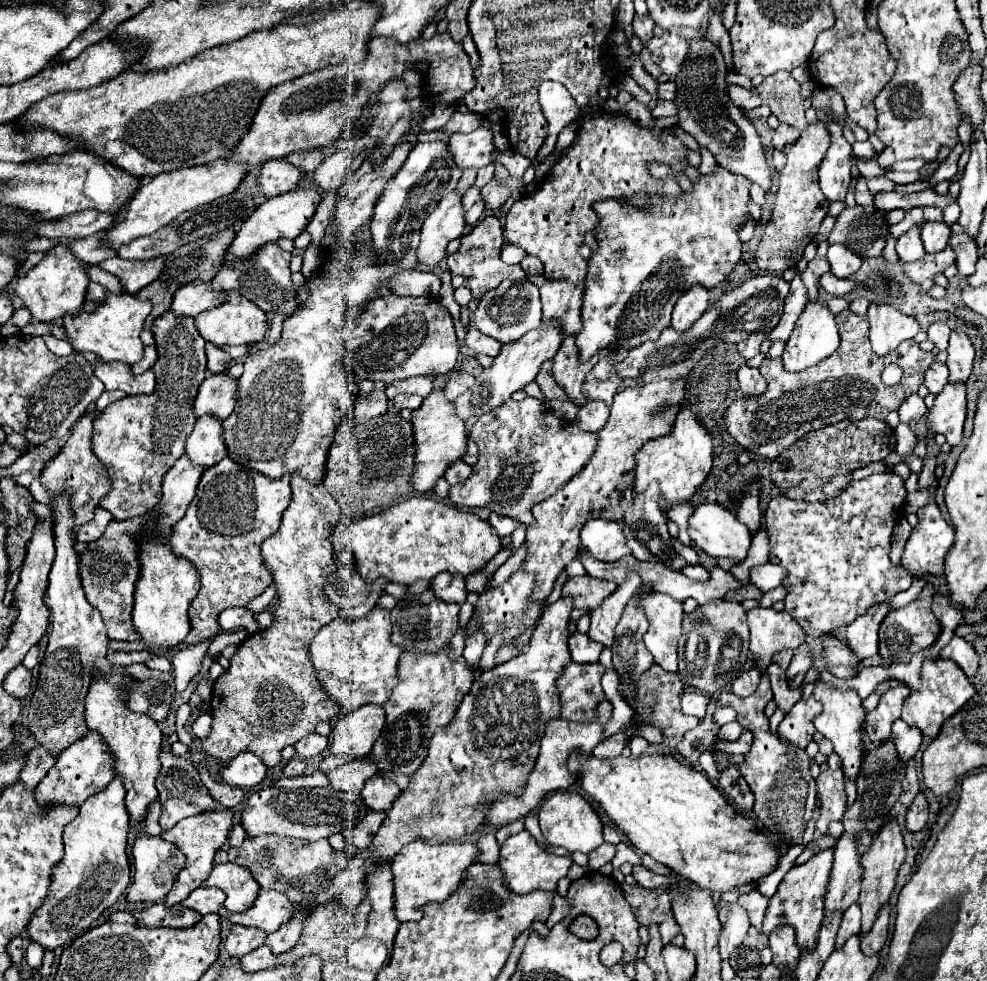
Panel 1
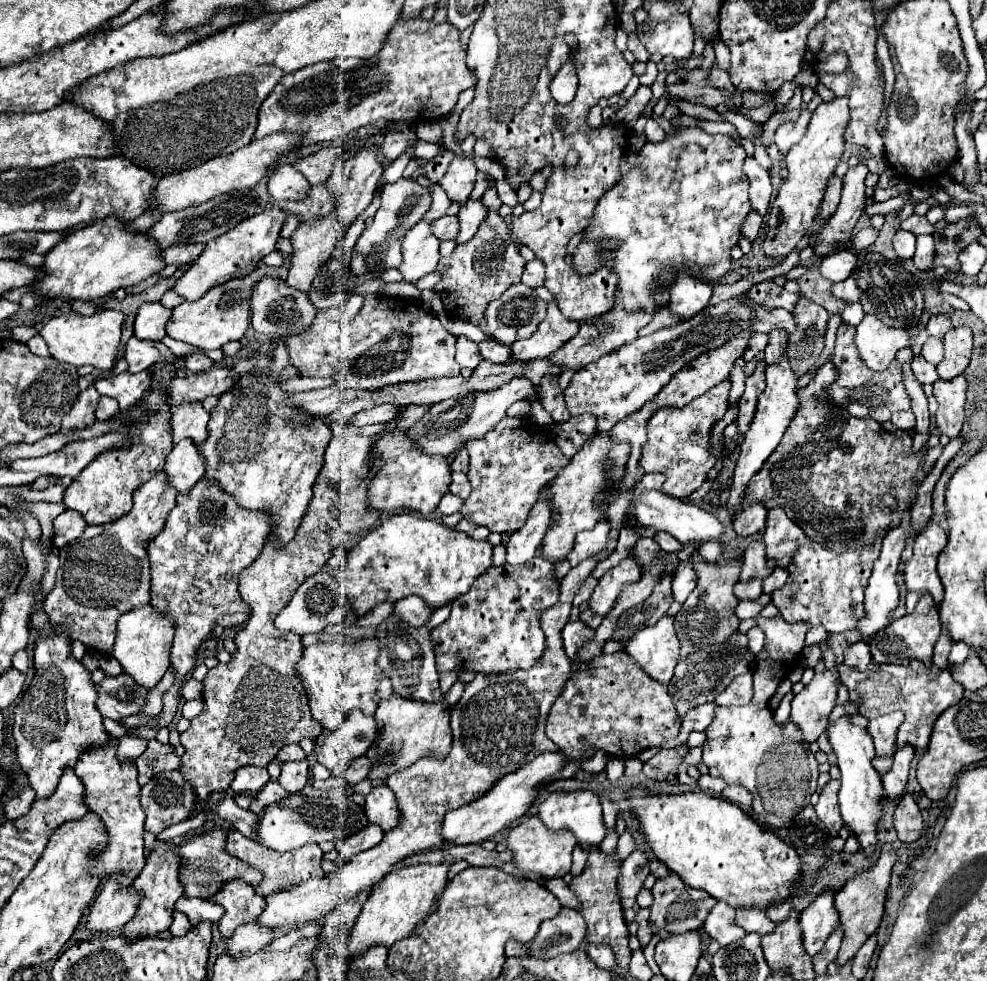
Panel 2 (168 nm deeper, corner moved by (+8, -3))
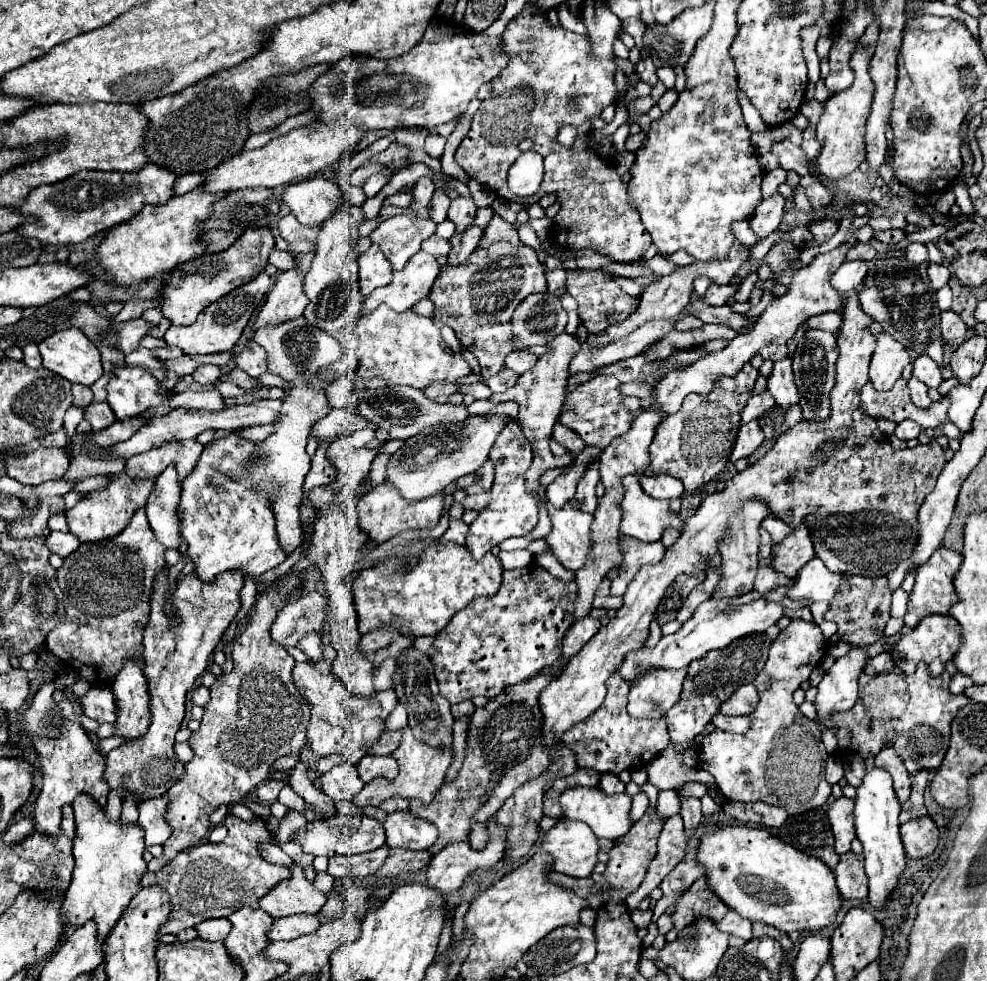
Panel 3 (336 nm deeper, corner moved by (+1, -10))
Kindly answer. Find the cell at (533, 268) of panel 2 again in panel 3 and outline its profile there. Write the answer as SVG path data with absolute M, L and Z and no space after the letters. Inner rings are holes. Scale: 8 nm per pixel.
M562 269L546 271L548 293L554 293L554 295L562 295L562 293L564 293L564 279L566 279L566 273L562 273Z

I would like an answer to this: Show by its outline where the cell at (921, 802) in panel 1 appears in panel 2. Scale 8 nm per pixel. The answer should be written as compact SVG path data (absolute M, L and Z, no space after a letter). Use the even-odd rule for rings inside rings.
M905 794L897 808L895 808L895 830L899 834L899 840L901 842L917 842L923 834L923 818L921 818L921 812L919 812L919 806L917 802L913 800L911 794Z

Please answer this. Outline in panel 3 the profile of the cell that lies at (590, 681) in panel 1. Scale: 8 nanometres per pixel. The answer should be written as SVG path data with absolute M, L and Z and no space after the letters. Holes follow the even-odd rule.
M614 673L610 681L606 683L608 695L600 709L596 709L590 717L576 723L568 731L562 733L560 741L574 751L576 763L582 769L594 769L598 773L620 773L620 771L634 771L634 769L646 769L654 755L658 757L670 743L668 737L668 725L666 717L658 719L634 719L626 711L626 695L630 689L630 683L622 679L620 673Z

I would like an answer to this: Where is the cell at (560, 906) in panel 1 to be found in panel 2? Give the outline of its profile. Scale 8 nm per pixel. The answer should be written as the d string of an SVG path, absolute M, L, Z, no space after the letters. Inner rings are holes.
M563 908L555 918L545 920L537 936L529 942L529 956L555 958L565 952L573 952L585 940L587 924L583 916L571 908Z

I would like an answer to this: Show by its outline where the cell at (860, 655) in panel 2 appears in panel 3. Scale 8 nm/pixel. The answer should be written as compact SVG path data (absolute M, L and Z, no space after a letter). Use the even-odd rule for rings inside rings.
M880 653L872 659L868 659L868 663L864 665L864 673L866 675L878 675L878 673L886 673L886 671L892 671L894 663L892 663L892 657L888 653Z

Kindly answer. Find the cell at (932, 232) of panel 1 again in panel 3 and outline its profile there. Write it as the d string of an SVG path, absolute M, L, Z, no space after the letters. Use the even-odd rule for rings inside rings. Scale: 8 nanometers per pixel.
M928 263L926 273L928 273L928 279L930 279L934 289L944 287L948 283L948 279L950 279L950 271L944 265L938 265L938 263Z

